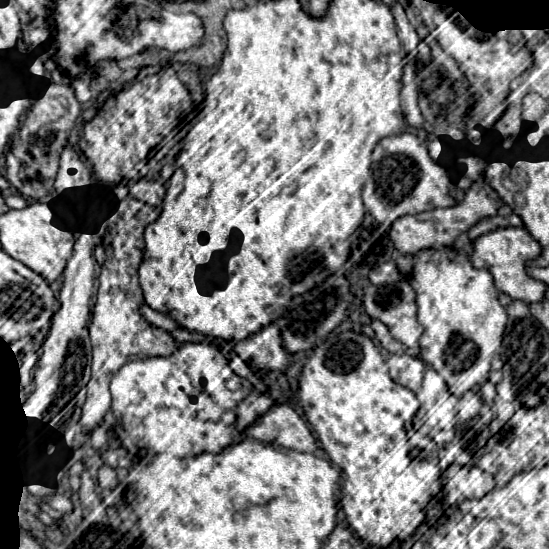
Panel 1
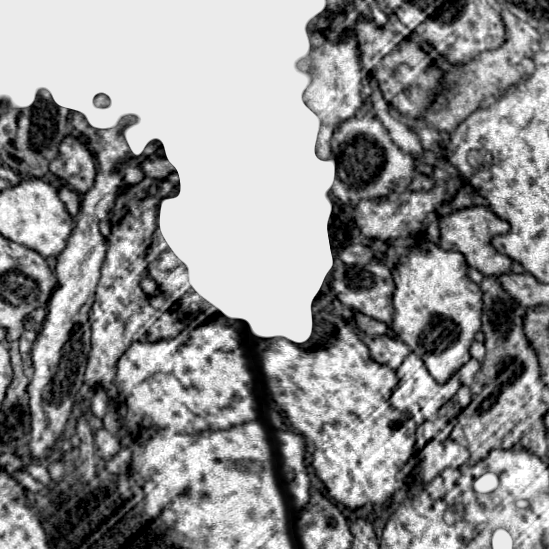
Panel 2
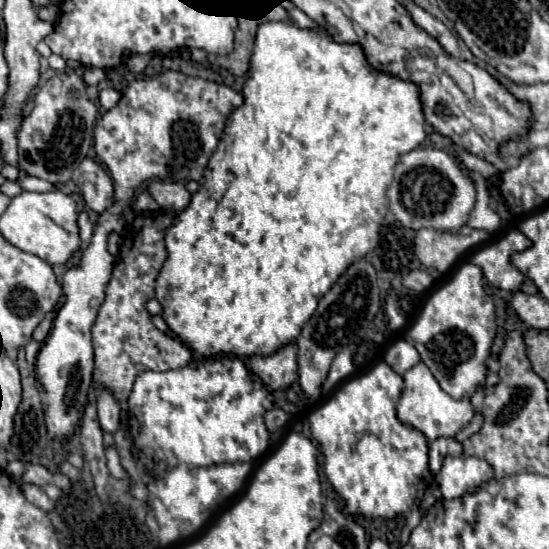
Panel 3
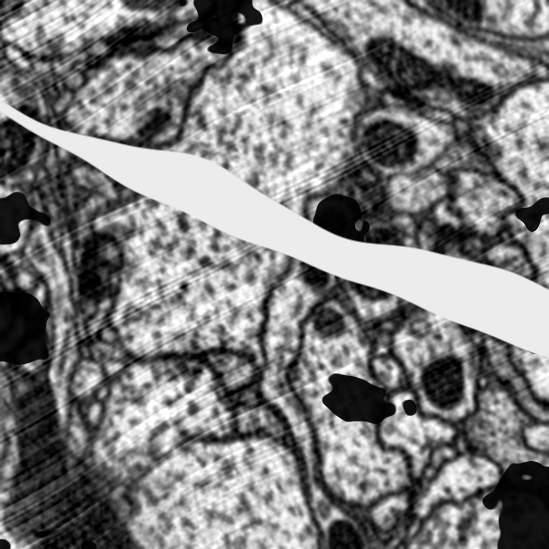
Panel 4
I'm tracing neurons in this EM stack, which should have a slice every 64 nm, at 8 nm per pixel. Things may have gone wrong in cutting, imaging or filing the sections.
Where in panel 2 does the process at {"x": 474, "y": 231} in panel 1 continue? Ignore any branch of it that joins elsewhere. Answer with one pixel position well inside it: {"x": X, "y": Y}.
{"x": 468, "y": 197}

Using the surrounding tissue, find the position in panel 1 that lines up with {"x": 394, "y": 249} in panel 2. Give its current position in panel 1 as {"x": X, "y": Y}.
{"x": 425, "y": 266}

